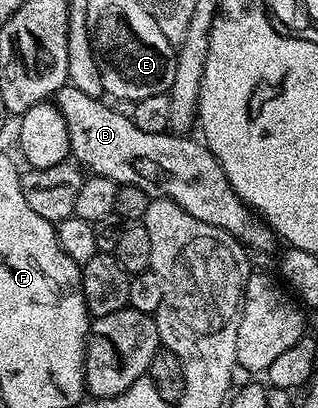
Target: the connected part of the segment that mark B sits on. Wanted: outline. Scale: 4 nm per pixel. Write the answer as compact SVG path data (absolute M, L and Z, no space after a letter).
M68 83L55 94L56 107L67 123L69 151L78 166L89 168L92 176L111 179L118 187L139 187L139 191L151 199L168 197L179 203L183 211L195 215L195 219L203 219L203 223L211 223L211 227L226 229L250 250L272 247L275 242L273 230L258 223L253 210L235 195L219 159L215 159L204 143L172 131L143 131L128 112L120 113L105 103L102 98L83 95L79 87Z

